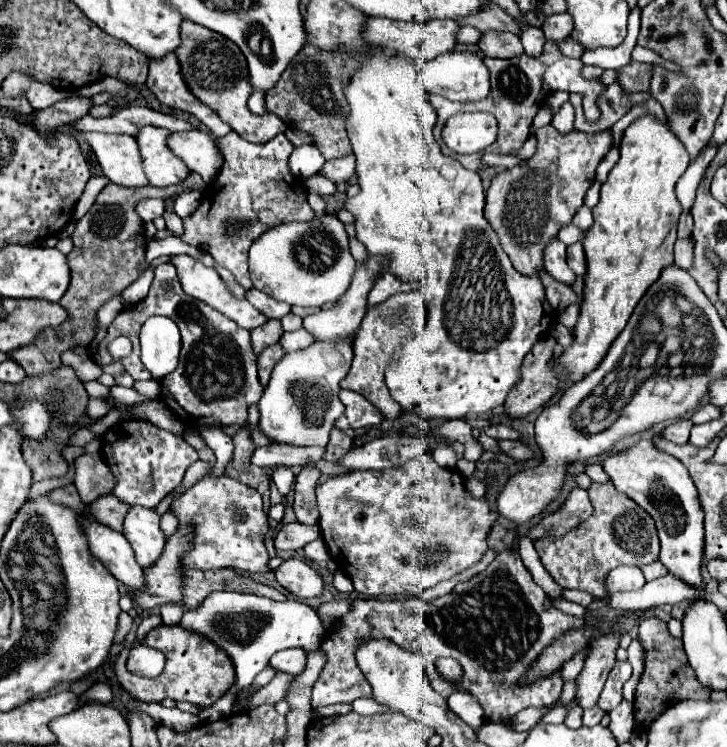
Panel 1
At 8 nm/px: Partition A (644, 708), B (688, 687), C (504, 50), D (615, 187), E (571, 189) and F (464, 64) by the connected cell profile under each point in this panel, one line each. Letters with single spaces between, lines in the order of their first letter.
A B
C
D
E
F

